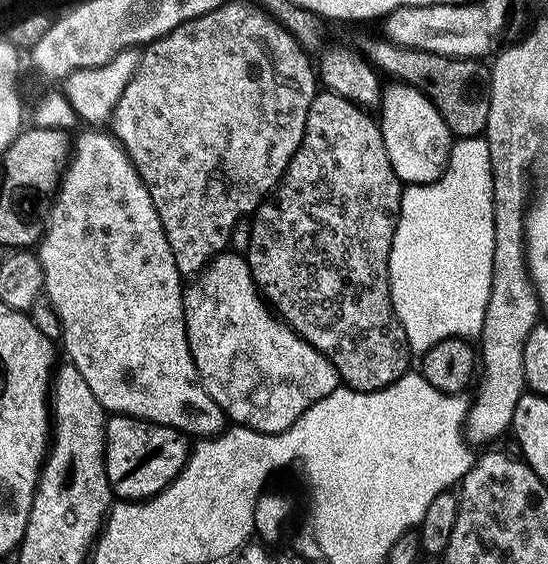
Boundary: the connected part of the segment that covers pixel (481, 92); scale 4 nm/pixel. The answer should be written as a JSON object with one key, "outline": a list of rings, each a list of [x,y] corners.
{"outline":[[[383,36],[370,39],[362,47],[362,53],[381,75],[389,74],[389,79],[407,82],[424,91],[456,138],[483,135],[491,96],[489,67],[483,61],[475,58],[447,58],[425,50],[411,50],[405,46],[395,46]]]}

